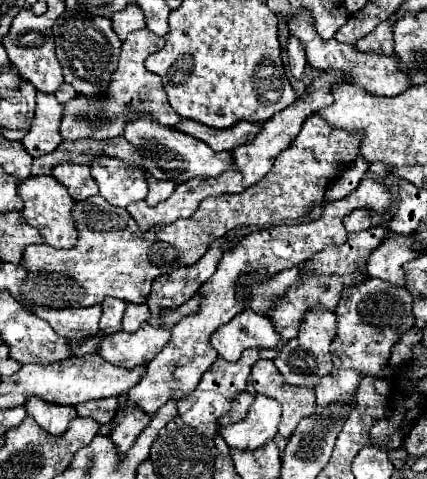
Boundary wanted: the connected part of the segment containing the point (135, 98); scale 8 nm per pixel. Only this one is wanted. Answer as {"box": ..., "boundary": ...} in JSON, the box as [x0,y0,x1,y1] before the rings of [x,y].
{"box":[62,30,182,140],"boundary":[[[138,30],[136,34],[130,34],[124,42],[122,42],[122,52],[118,58],[118,68],[112,74],[112,82],[110,82],[110,92],[102,98],[102,102],[88,106],[88,100],[84,100],[82,96],[76,98],[76,104],[82,102],[82,108],[74,110],[74,102],[64,104],[64,112],[62,112],[62,138],[64,140],[78,140],[78,138],[96,138],[96,140],[106,140],[106,138],[114,138],[120,136],[124,130],[124,124],[130,116],[124,116],[124,108],[132,108],[136,112],[148,112],[156,118],[156,122],[164,124],[164,126],[176,126],[182,118],[180,114],[176,114],[172,110],[172,106],[168,106],[168,98],[162,86],[160,76],[152,74],[146,70],[144,60],[148,54],[160,50],[164,46],[164,38],[152,34],[150,30]]]}

